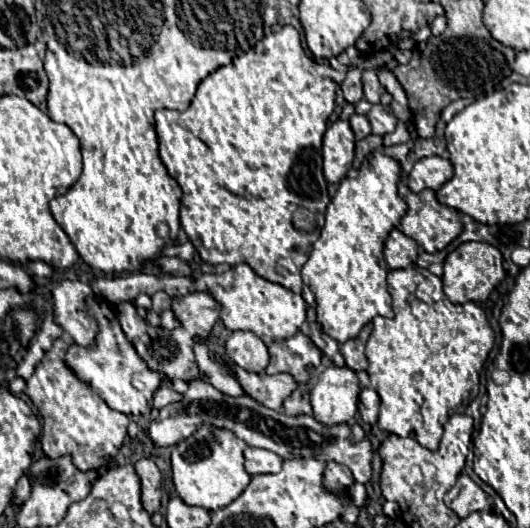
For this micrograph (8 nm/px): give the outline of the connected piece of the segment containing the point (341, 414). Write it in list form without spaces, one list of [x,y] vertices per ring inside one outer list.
[[[328,366],[310,392],[312,416],[326,426],[350,424],[358,412],[358,392],[356,372]]]

